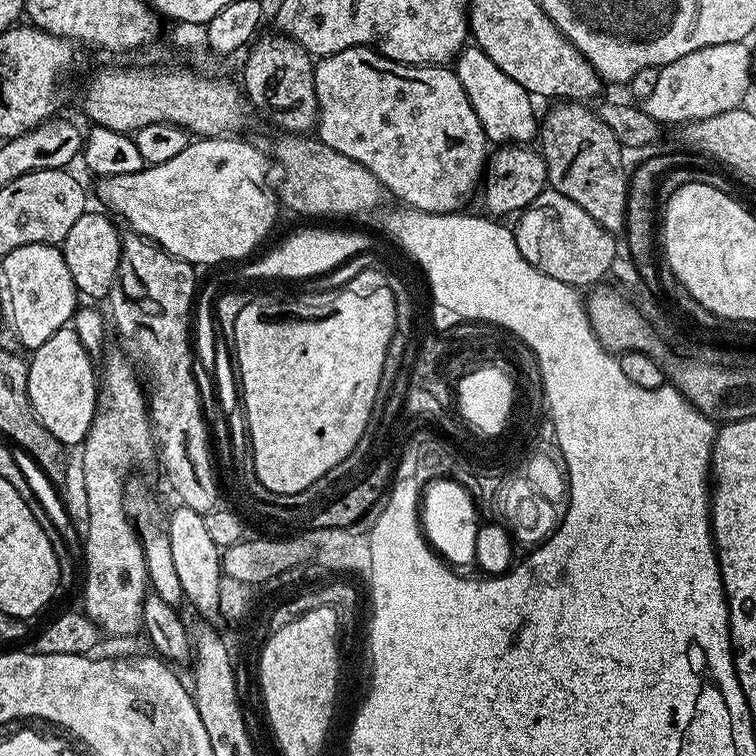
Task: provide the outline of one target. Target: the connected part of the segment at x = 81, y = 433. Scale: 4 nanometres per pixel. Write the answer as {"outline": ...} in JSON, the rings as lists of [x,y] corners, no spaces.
{"outline":[[[65,326],[42,346],[38,346],[28,360],[28,397],[36,417],[66,446],[83,445],[92,419],[96,413],[96,397],[98,395],[98,368],[94,358],[82,346],[82,338],[78,338],[75,327]]]}

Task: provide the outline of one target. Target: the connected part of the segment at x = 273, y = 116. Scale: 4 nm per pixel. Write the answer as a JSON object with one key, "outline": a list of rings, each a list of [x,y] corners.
{"outline":[[[283,34],[261,35],[247,49],[242,91],[247,103],[288,134],[308,134],[320,115],[314,90],[314,60],[296,40]]]}

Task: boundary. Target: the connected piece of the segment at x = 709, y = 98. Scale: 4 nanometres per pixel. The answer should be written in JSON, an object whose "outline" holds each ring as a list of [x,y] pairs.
{"outline":[[[743,41],[718,43],[665,64],[660,69],[653,94],[642,102],[642,109],[655,121],[667,126],[670,122],[692,123],[739,107],[750,84],[752,58],[748,46]]]}

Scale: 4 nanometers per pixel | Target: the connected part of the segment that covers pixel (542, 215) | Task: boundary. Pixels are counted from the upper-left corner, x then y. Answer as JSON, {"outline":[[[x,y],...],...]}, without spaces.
{"outline":[[[545,189],[542,194],[527,205],[517,217],[518,224],[514,226],[513,236],[519,252],[526,262],[541,270],[548,277],[557,278],[560,282],[566,282],[575,288],[593,287],[597,285],[611,268],[616,258],[615,235],[598,226],[594,218],[587,214],[576,202],[566,195],[558,194],[552,189]]]}

